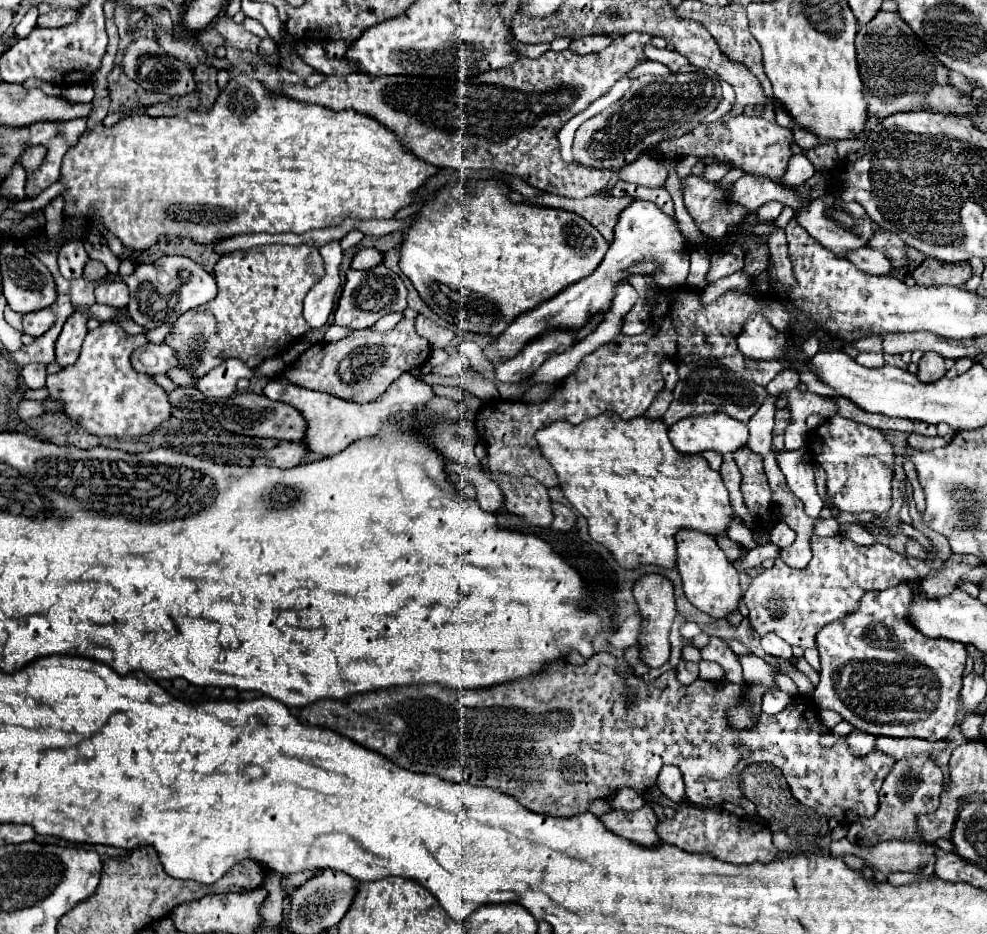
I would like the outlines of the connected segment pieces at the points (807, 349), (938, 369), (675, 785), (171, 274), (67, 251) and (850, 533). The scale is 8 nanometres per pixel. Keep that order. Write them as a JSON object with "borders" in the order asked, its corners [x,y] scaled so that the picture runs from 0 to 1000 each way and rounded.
{"borders":[[[[827,360],[821,361],[813,366],[812,373],[815,377],[815,383],[823,383],[831,375],[831,365]]],[[[936,377],[936,381],[932,383],[930,392],[932,392],[932,396],[930,396],[928,403],[932,407],[948,407],[948,405],[952,405],[952,403],[958,400],[956,383],[952,379],[946,379],[946,377]]],[[[673,820],[667,831],[667,844],[681,859],[693,859],[693,835],[687,822]]],[[[164,274],[154,283],[138,283],[138,289],[132,296],[124,296],[124,300],[132,308],[130,334],[134,343],[146,351],[174,347],[184,334],[199,330],[219,317],[219,302],[215,293],[205,289],[188,274]]],[[[71,257],[61,263],[59,285],[61,285],[61,293],[65,298],[69,298],[69,300],[81,298],[87,281],[89,281],[89,270],[85,268],[85,261],[81,257]]],[[[853,561],[851,563],[851,572],[853,574],[857,574],[857,576],[861,576],[863,580],[867,580],[867,582],[873,582],[873,585],[881,585],[881,582],[886,582],[888,578],[883,576],[883,572],[879,572],[873,563],[869,563],[869,561]]]]}

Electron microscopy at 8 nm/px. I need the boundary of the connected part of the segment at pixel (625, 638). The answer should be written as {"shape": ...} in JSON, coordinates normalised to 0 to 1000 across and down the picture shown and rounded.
{"shape":[[[642,657],[634,666],[630,666],[624,675],[624,679],[618,683],[618,690],[624,694],[638,694],[646,690],[648,681],[648,670],[650,670],[650,660]]]}

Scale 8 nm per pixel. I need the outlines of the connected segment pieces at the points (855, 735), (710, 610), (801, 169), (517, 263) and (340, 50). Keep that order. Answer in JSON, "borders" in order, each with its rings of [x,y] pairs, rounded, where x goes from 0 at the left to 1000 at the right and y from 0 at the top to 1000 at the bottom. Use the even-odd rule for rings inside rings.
{"borders":[[[[865,782],[861,784],[859,788],[859,799],[865,803],[865,807],[879,807],[883,801],[886,801],[886,792],[890,788],[883,788],[883,786],[877,786],[873,782]]],[[[689,567],[685,576],[685,585],[687,585],[685,608],[691,617],[695,640],[711,655],[719,660],[727,660],[727,662],[746,653],[748,642],[750,642],[748,610],[742,606],[736,593],[727,587],[725,578],[707,567]]],[[[804,165],[804,167],[798,169],[798,178],[796,178],[796,182],[794,182],[794,188],[790,191],[790,197],[809,201],[809,199],[813,199],[819,191],[823,191],[825,184],[827,184],[827,182],[825,182],[823,173],[821,173],[815,165]]],[[[507,193],[454,195],[426,223],[405,263],[403,285],[415,298],[426,319],[448,343],[474,355],[505,360],[523,338],[602,291],[617,266],[610,251],[590,231],[575,225],[519,216],[517,206],[519,201]],[[468,208],[476,208],[474,216],[466,214]]],[[[328,45],[328,54],[332,62],[347,62],[353,54],[353,45]]]]}

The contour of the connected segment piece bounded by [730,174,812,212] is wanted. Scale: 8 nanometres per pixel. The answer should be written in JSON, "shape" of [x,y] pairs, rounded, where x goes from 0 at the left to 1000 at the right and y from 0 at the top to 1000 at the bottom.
{"shape":[[[754,186],[750,193],[746,193],[744,206],[740,208],[740,212],[756,221],[758,227],[768,225],[772,218],[780,214],[788,214],[806,227],[811,225],[811,221],[817,218],[817,214],[823,214],[821,210],[813,210],[806,203],[794,201],[780,191],[764,191],[764,186]]]}

